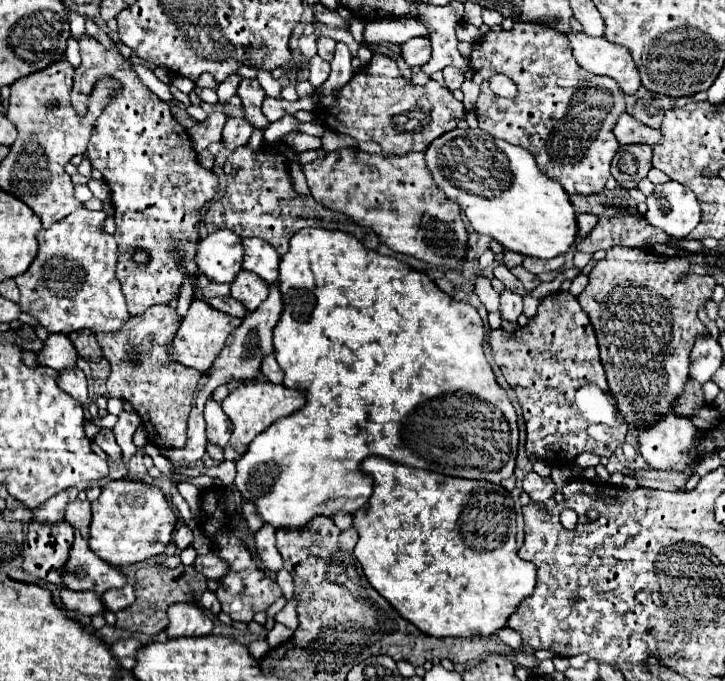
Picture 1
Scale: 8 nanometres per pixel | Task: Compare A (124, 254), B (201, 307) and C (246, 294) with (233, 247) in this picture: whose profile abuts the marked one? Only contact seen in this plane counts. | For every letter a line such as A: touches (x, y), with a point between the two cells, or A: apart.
A: touches (194, 258)
B: apart
C: touches (236, 276)

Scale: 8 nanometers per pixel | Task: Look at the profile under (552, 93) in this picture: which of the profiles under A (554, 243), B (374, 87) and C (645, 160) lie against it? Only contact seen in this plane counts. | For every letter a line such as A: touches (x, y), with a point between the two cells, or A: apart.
A: touches (530, 153)
B: touches (477, 98)
C: touches (612, 158)

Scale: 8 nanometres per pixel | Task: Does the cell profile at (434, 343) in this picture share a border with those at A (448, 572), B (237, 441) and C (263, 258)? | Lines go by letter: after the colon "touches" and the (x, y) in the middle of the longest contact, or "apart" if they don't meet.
A: touches (412, 467)
B: touches (280, 418)
C: touches (277, 270)

